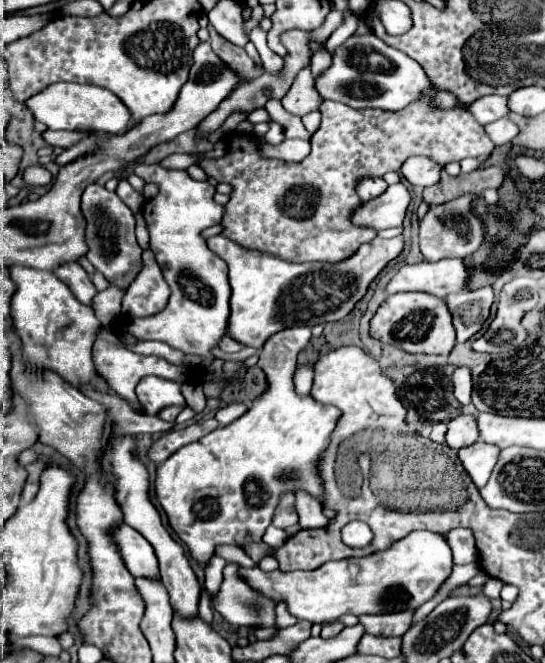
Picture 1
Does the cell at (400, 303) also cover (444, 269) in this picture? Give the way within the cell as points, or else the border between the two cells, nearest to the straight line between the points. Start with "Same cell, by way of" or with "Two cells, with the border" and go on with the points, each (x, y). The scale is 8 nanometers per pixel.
Two cells, with the border (387, 296), (398, 294), (401, 292), (422, 292), (425, 294), (432, 294), (434, 297), (437, 298), (444, 299)

